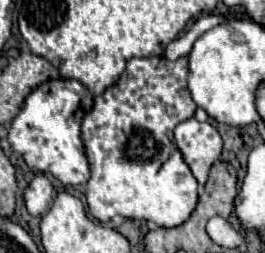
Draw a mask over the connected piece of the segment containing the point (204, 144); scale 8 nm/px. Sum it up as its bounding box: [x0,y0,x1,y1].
[174,118,222,186]

